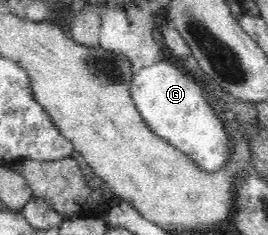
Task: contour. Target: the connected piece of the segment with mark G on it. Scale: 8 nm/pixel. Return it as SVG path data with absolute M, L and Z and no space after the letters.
M163 59L132 76L130 92L149 129L169 142L199 168L220 171L231 157L229 136L207 102L205 89L188 72L170 59Z

